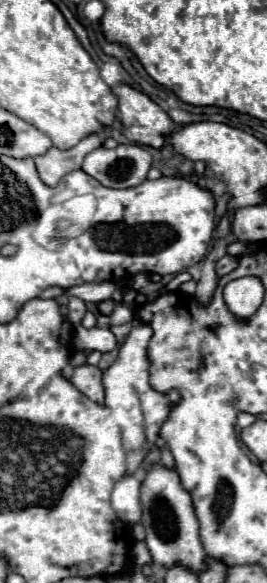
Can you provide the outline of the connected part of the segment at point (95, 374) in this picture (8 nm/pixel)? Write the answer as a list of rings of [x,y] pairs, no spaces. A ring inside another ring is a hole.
[[[80,365],[74,367],[70,379],[68,379],[78,391],[82,391],[86,397],[94,401],[102,401],[104,387],[102,387],[102,371],[94,365]]]

